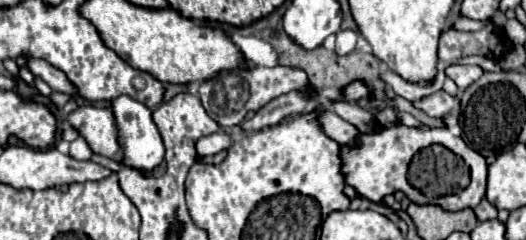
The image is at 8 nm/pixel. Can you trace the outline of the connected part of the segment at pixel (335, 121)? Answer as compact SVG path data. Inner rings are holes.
M332 110L322 112L322 128L332 140L336 140L338 144L344 144L344 146L356 146L356 136L360 136L356 126L342 120Z

